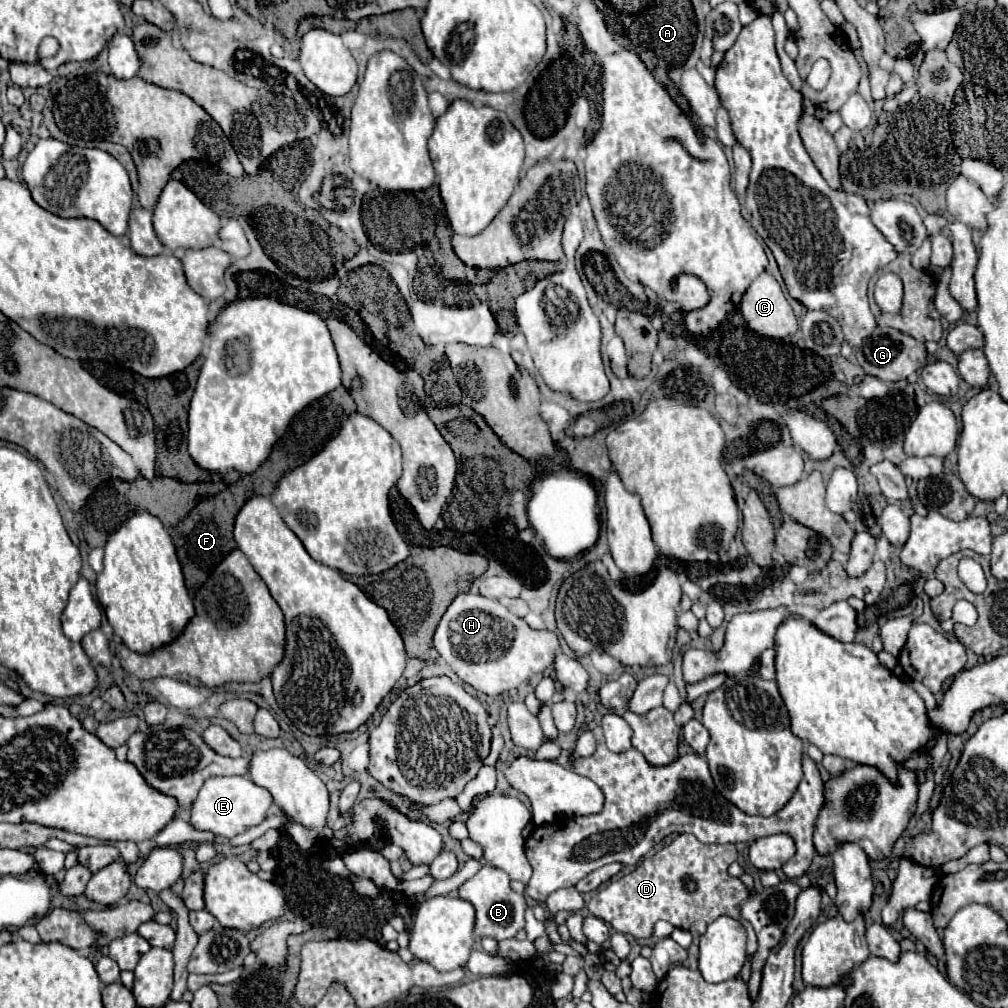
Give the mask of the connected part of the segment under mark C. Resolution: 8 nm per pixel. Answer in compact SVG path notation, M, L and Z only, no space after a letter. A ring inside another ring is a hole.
M763 272L743 294L741 316L751 330L775 340L785 340L799 328L793 308L769 272Z

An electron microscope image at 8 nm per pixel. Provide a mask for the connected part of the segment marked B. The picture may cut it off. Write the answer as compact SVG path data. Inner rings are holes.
M483 866L471 880L459 886L459 898L469 900L475 906L477 920L475 920L475 936L483 938L495 938L495 940L507 940L513 938L523 926L523 914L525 914L525 896L515 894L509 886L509 876L505 870L499 870L495 866Z

